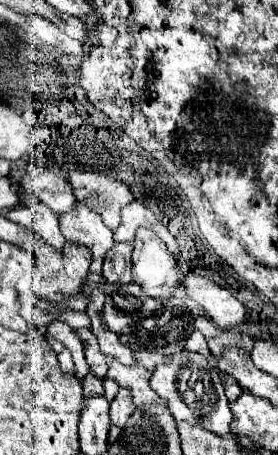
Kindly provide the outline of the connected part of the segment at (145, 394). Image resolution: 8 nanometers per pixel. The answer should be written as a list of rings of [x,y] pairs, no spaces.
[[[111,360],[105,378],[115,380],[121,388],[129,388],[131,394],[133,394],[133,402],[137,404],[137,408],[145,408],[145,406],[151,404],[151,402],[165,404],[165,402],[151,390],[151,386],[149,386],[151,372],[147,372],[147,370],[145,370],[143,366],[139,366],[139,364],[127,366],[127,364],[121,364],[121,362],[117,362],[117,360]]]

